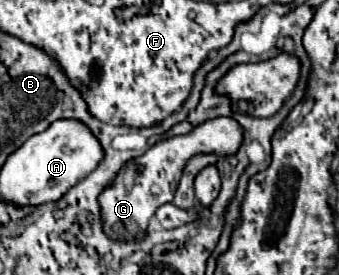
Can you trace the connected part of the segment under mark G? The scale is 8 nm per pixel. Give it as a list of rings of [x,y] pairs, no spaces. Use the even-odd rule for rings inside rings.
[[[215,117],[215,119],[209,119],[201,125],[197,125],[187,135],[171,137],[167,141],[159,141],[157,145],[153,145],[145,155],[135,159],[141,165],[141,173],[135,179],[131,189],[123,187],[123,179],[117,179],[99,197],[101,209],[103,209],[103,227],[105,227],[107,235],[123,237],[127,241],[141,239],[145,235],[147,223],[149,223],[149,219],[155,211],[157,211],[159,223],[165,229],[173,229],[173,227],[181,227],[181,225],[197,221],[199,219],[197,209],[179,209],[179,207],[173,207],[173,203],[169,203],[169,201],[173,201],[175,189],[179,185],[179,177],[181,177],[187,161],[195,155],[201,155],[201,153],[203,155],[215,153],[215,155],[221,155],[221,157],[235,155],[239,151],[241,143],[243,143],[243,139],[245,139],[245,131],[233,117]]]

